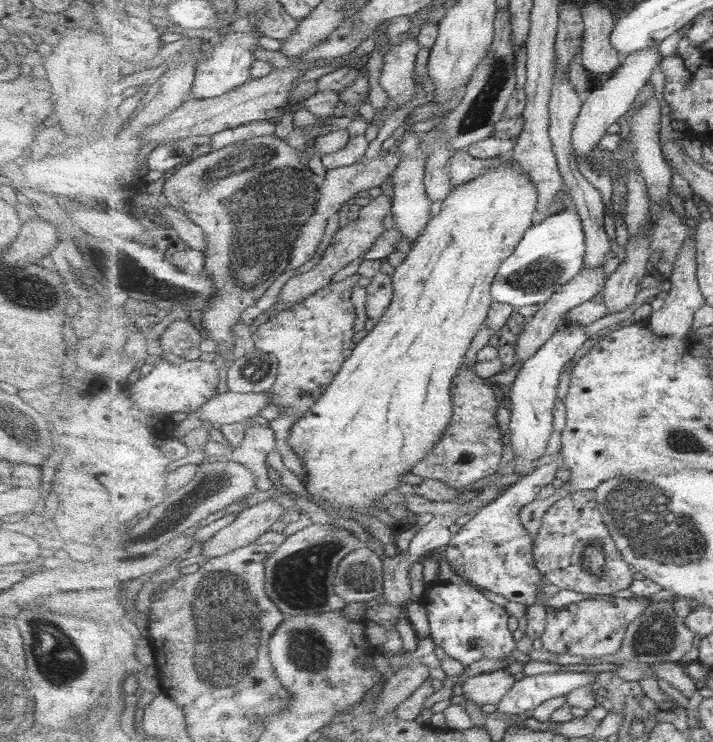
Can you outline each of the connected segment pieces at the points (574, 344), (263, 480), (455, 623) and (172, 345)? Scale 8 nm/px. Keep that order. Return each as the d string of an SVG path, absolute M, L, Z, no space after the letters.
M569 323L559 328L553 338L545 343L535 356L522 364L515 380L507 388L511 404L511 422L508 424L510 443L515 453L516 473L521 473L523 477L539 468L536 466L536 460L545 455L547 441L553 436L553 408L557 406L557 386L561 374L589 339L587 325Z
M247 423L244 438L229 455L233 461L247 466L256 475L258 491L273 491L273 482L268 481L269 470L265 463L269 453L276 451L276 436L270 423Z
M435 580L434 586L426 587L423 600L431 622L432 640L447 655L453 655L467 667L483 658L502 660L511 657L511 650L517 648L517 641L513 638L514 626L509 612L503 606L491 602L471 583L465 586L460 583Z
M179 316L171 323L171 328L163 335L161 342L165 344L165 352L173 352L189 361L201 356L201 340L203 336L193 326L193 322L187 321L185 316Z

